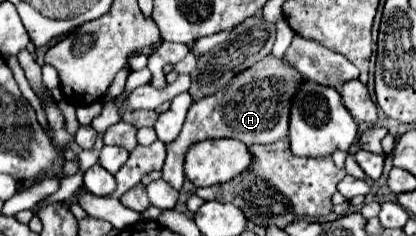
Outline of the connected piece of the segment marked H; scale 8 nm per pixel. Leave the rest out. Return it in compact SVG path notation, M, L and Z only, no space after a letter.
M268 55L254 67L236 75L232 83L226 87L226 91L220 89L212 97L194 103L188 109L188 117L178 139L166 145L168 155L162 167L162 179L168 181L176 191L182 189L184 183L182 163L188 149L198 141L232 137L250 147L254 143L272 143L286 137L288 109L292 105L292 97L296 95L296 89L300 89L300 81L306 81L306 77L298 69L294 69L294 65L290 65L284 57Z

